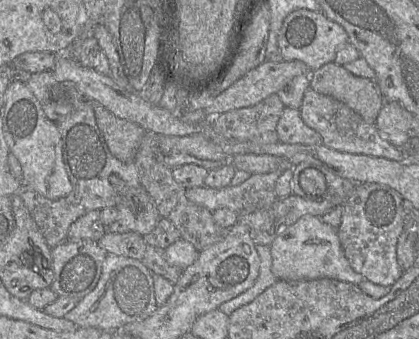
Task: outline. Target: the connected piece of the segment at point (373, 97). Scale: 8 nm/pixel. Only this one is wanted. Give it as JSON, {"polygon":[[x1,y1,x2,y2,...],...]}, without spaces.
{"polygon":[[334,62,311,72,310,87,349,106,369,124,374,124,385,100,374,80,359,77]]}

